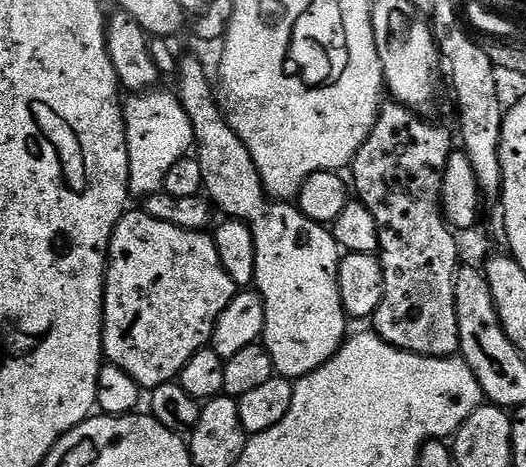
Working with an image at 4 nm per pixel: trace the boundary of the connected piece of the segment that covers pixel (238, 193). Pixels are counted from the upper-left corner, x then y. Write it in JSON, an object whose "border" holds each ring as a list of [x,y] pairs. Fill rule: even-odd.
{"border":[[[183,57],[177,70],[179,102],[185,107],[189,127],[195,133],[197,156],[201,163],[201,179],[206,196],[212,206],[231,219],[238,219],[250,226],[256,249],[256,271],[254,288],[263,297],[265,303],[265,327],[261,343],[273,359],[276,374],[288,379],[298,379],[309,375],[330,359],[339,350],[348,336],[349,318],[343,310],[341,291],[339,290],[339,263],[341,250],[335,242],[335,234],[328,226],[318,225],[309,219],[298,207],[291,203],[276,203],[268,199],[263,188],[263,180],[253,163],[253,155],[245,143],[235,134],[230,120],[219,110],[214,101],[215,89],[207,78],[207,69],[199,57]]]}

